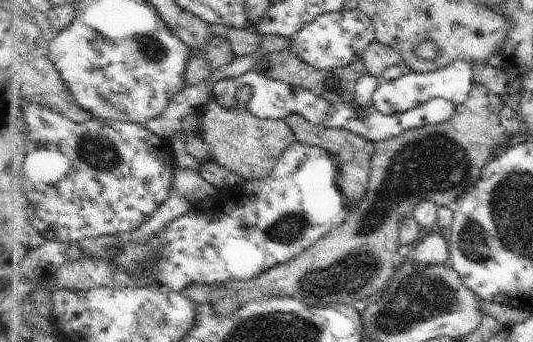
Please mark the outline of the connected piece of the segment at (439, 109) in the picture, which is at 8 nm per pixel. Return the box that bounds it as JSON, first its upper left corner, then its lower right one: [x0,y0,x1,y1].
[214,70,456,142]

